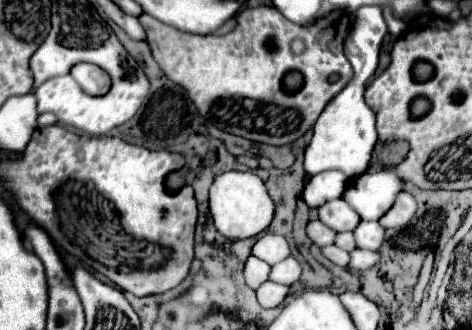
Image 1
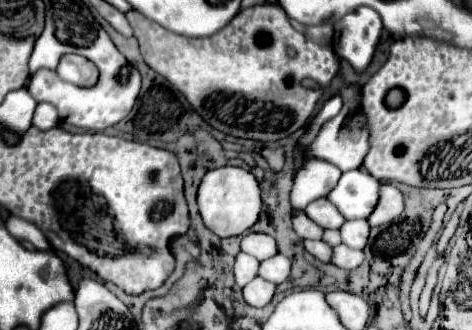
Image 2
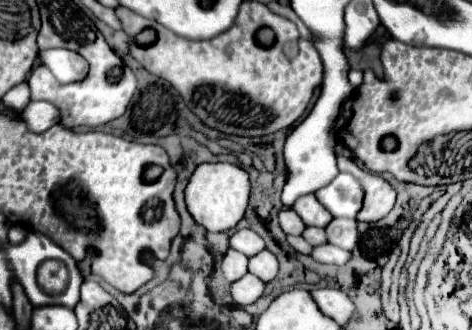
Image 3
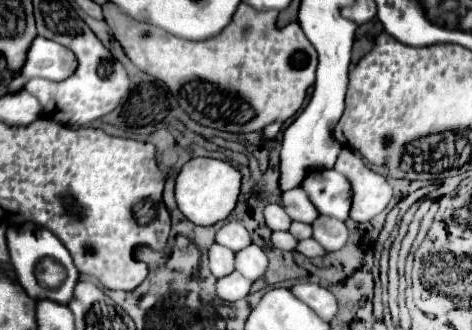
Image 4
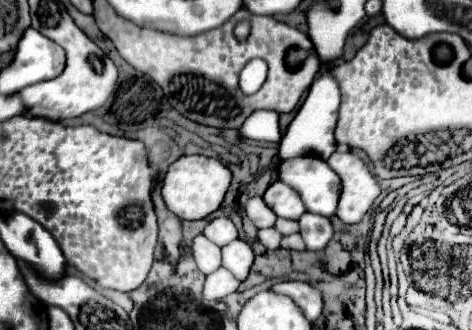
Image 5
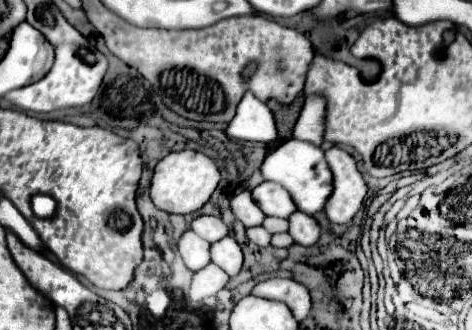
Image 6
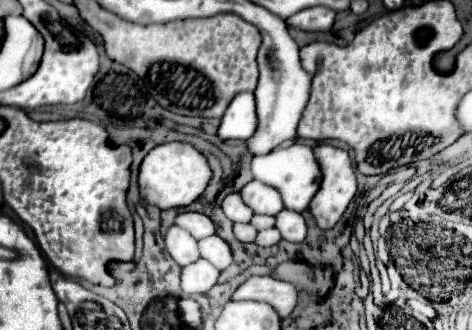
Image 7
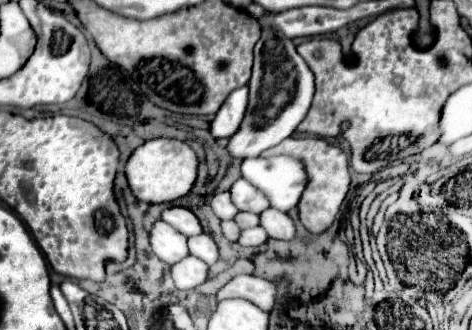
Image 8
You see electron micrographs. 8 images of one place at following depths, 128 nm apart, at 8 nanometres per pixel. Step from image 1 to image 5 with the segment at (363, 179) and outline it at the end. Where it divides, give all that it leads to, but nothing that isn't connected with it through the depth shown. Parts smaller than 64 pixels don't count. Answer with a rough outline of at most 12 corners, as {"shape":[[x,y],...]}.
{"shape":[[320,158],[280,164],[308,212],[334,216],[340,176]]}

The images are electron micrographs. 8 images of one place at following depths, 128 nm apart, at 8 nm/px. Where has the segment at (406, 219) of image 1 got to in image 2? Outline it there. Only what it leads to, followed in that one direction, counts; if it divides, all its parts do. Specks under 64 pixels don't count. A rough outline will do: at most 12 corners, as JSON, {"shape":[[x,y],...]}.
{"shape":[[382,184],[370,226],[382,226],[404,212],[402,192]]}

